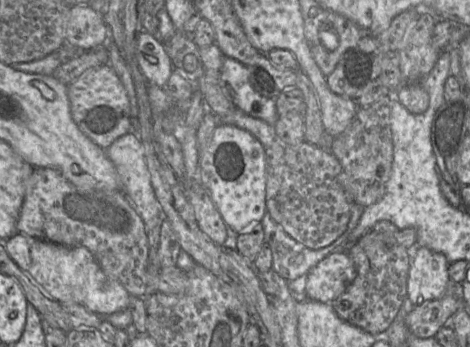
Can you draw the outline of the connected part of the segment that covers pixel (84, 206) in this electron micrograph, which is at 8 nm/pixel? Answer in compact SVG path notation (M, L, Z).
M35 168L27 182L24 202L17 220L17 231L33 238L68 246L85 247L95 257L104 273L121 283L130 295L145 299L161 292L183 295L188 287L187 271L176 266L161 268L159 273L149 271L149 242L145 223L122 191L99 191L79 188L52 168Z

